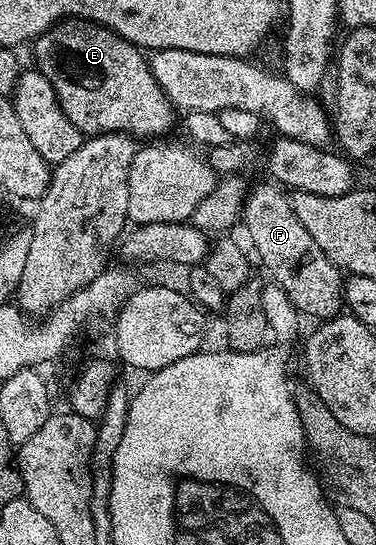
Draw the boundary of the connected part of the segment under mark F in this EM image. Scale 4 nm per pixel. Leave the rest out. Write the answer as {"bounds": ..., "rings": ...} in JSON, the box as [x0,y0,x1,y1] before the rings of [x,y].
{"bounds":[242,180,344,320],"rings":[[[265,180],[251,187],[248,198],[244,201],[244,212],[242,215],[242,226],[248,229],[248,238],[252,241],[254,249],[260,253],[262,261],[268,265],[268,270],[272,273],[271,281],[285,290],[286,296],[301,315],[316,318],[315,320],[327,320],[337,317],[344,306],[344,284],[342,271],[328,259],[326,252],[314,244],[314,236],[302,228],[302,220],[294,216],[292,199],[277,183]]]}

